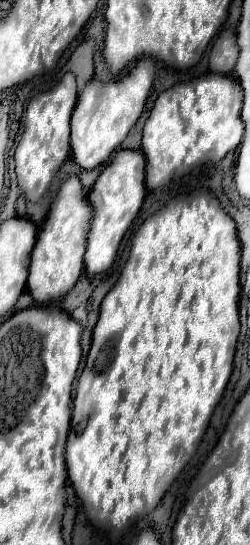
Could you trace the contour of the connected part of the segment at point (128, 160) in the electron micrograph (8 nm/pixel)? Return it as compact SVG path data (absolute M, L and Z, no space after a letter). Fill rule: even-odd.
M121 149L115 155L115 159L101 171L89 193L89 203L93 209L85 253L85 269L89 275L99 275L111 269L119 251L119 243L127 229L131 227L135 215L139 213L143 199L145 199L145 157L141 151Z

